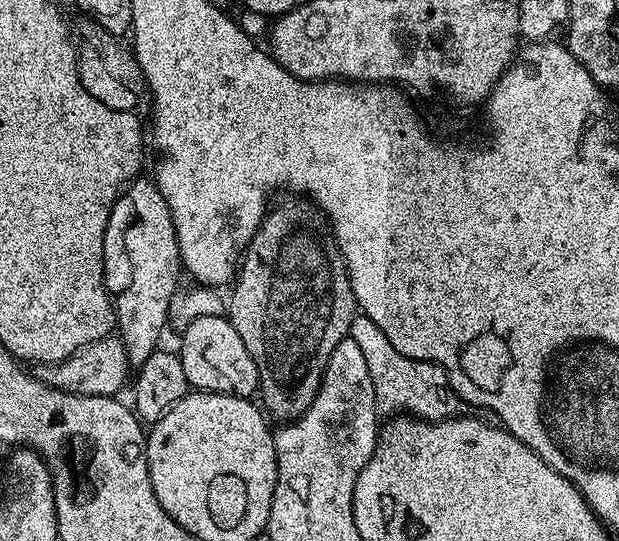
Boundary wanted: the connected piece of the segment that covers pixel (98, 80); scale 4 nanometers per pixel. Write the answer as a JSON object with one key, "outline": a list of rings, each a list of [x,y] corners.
{"outline":[[[85,20],[78,26],[77,41],[80,43],[80,57],[78,59],[78,75],[84,88],[100,104],[108,104],[108,108],[117,110],[141,111],[141,106],[148,102],[150,85],[146,82],[144,72],[138,61],[134,59],[133,49],[126,46],[121,37],[108,32],[97,20]]]}

